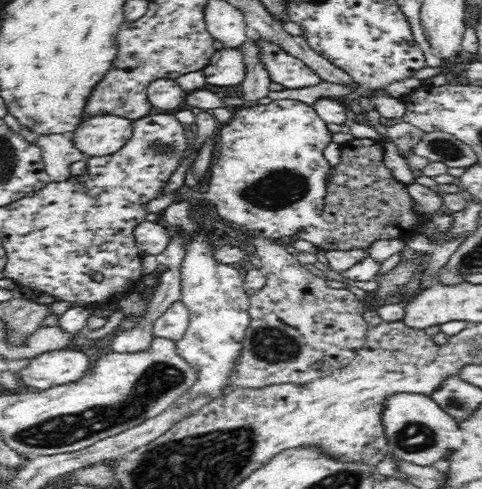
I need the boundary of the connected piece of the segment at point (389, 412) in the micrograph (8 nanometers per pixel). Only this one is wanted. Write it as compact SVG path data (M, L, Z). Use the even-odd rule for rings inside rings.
M416 393L388 395L383 402L382 422L389 452L398 459L420 466L430 466L439 460L446 460L450 452L448 434L458 430L458 422L446 414L430 396Z

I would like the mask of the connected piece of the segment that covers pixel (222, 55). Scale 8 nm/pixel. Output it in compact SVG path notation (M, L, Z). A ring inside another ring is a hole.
M224 47L214 51L210 64L203 68L208 84L214 86L236 86L245 79L245 62L240 48Z

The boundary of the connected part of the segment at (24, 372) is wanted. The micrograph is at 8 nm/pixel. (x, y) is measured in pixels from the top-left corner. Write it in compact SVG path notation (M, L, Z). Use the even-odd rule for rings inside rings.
M58 349L50 352L42 353L30 359L29 364L20 369L17 373L19 378L26 386L34 386L38 390L43 391L56 385L66 384L78 380L91 366L92 362L88 356L79 350Z

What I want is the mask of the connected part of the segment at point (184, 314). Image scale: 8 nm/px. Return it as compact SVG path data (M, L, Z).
M181 300L173 302L154 323L153 336L180 340L189 326L189 319L188 307Z

